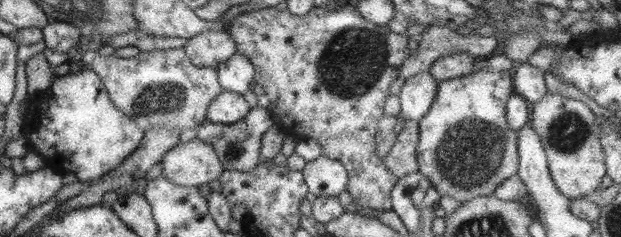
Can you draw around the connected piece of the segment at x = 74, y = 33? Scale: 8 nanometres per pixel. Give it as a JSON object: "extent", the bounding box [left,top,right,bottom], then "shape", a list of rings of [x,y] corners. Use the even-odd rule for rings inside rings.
{"extent":[42,19,83,54],"shape":[[[50,19],[42,28],[42,33],[46,48],[66,54],[72,54],[78,48],[83,35],[77,25],[57,19]]]}

